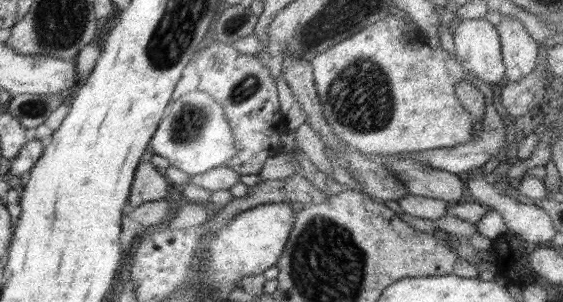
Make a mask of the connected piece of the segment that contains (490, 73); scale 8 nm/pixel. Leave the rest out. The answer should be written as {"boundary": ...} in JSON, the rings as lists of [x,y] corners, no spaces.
{"boundary":[[[485,18],[463,20],[453,30],[454,59],[487,85],[504,79],[499,37]]]}

